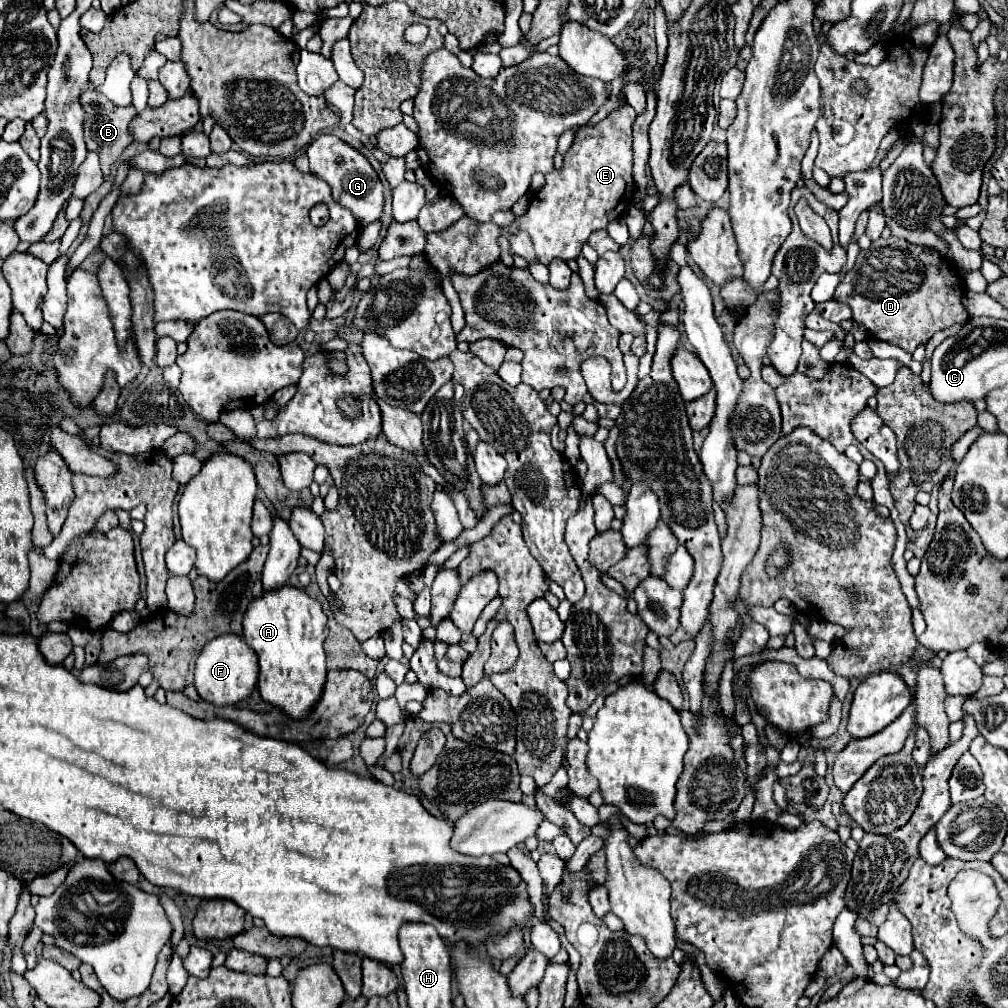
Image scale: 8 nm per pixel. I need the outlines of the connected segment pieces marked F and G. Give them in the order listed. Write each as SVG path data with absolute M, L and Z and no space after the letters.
M220 635L212 639L196 661L194 687L212 705L234 705L246 699L258 681L258 655L240 635Z
M320 135L316 137L306 150L309 158L311 173L320 175L332 189L332 197L346 209L350 209L356 219L360 219L360 225L368 225L376 219L380 219L384 209L384 187L380 177L376 175L370 161L354 147L338 139L336 135Z

